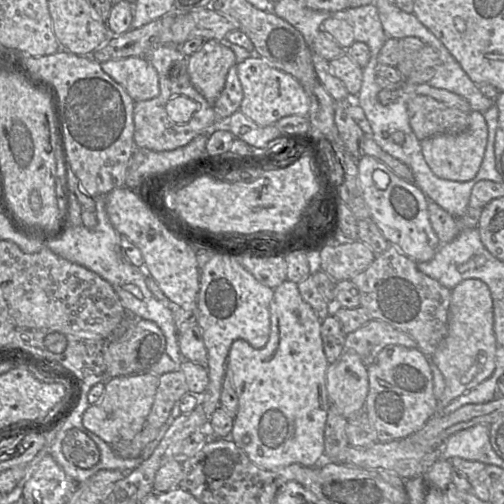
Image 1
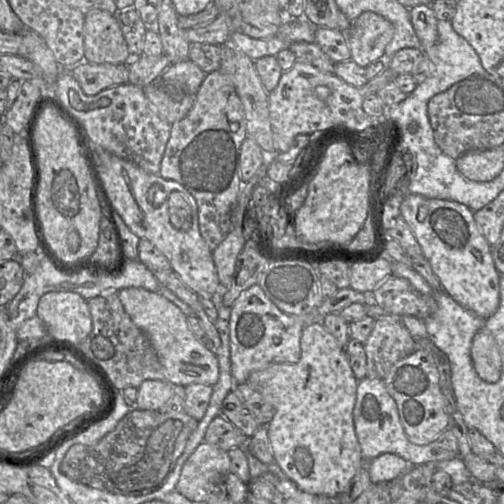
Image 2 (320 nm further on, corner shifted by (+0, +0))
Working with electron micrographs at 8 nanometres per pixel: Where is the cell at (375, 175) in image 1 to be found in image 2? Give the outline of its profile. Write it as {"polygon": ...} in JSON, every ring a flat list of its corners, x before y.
{"polygon":[[408,194,400,206,407,222,438,277,443,291,482,319,493,315,500,304,500,273,495,267,491,245,479,231,474,211,464,204]]}

